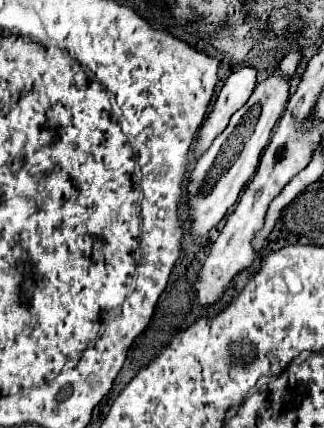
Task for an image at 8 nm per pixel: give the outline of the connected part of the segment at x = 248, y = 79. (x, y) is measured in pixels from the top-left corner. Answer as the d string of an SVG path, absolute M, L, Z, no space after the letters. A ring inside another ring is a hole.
M241 67L229 75L229 79L225 81L223 89L217 95L217 101L209 117L199 129L199 137L193 149L195 161L211 147L211 143L223 131L223 127L227 127L227 121L231 119L231 115L247 103L253 89L255 89L255 69Z

